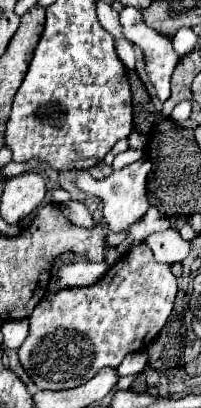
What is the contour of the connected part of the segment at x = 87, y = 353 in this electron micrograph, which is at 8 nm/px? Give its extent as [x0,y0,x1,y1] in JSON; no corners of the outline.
[19,244,177,390]

